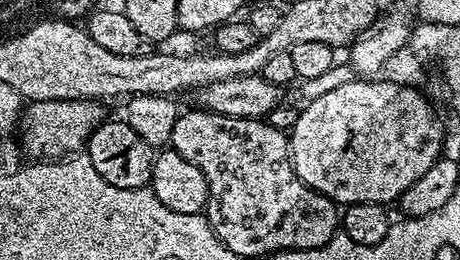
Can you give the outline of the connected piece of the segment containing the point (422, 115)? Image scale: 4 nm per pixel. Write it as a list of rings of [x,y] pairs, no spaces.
[[[354,80],[342,82],[323,94],[318,94],[307,106],[303,105],[299,119],[288,131],[290,159],[296,176],[318,194],[331,198],[336,204],[351,202],[393,203],[432,164],[443,157],[442,122],[434,106],[418,90],[401,86],[398,82],[382,80]]]

